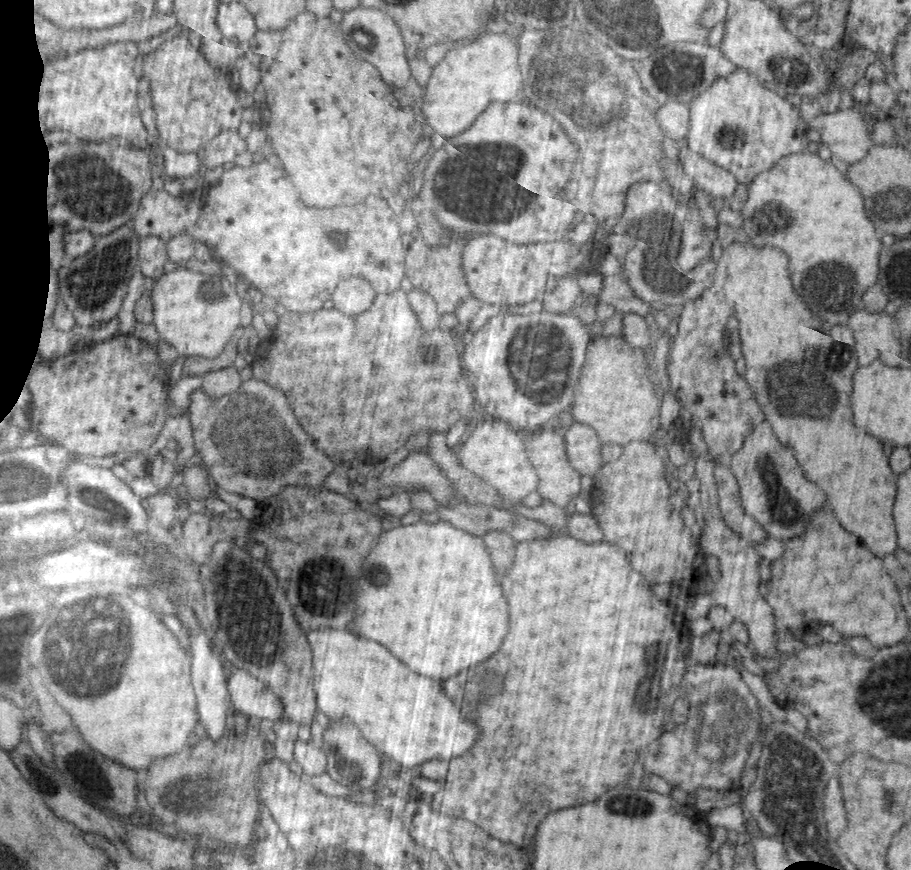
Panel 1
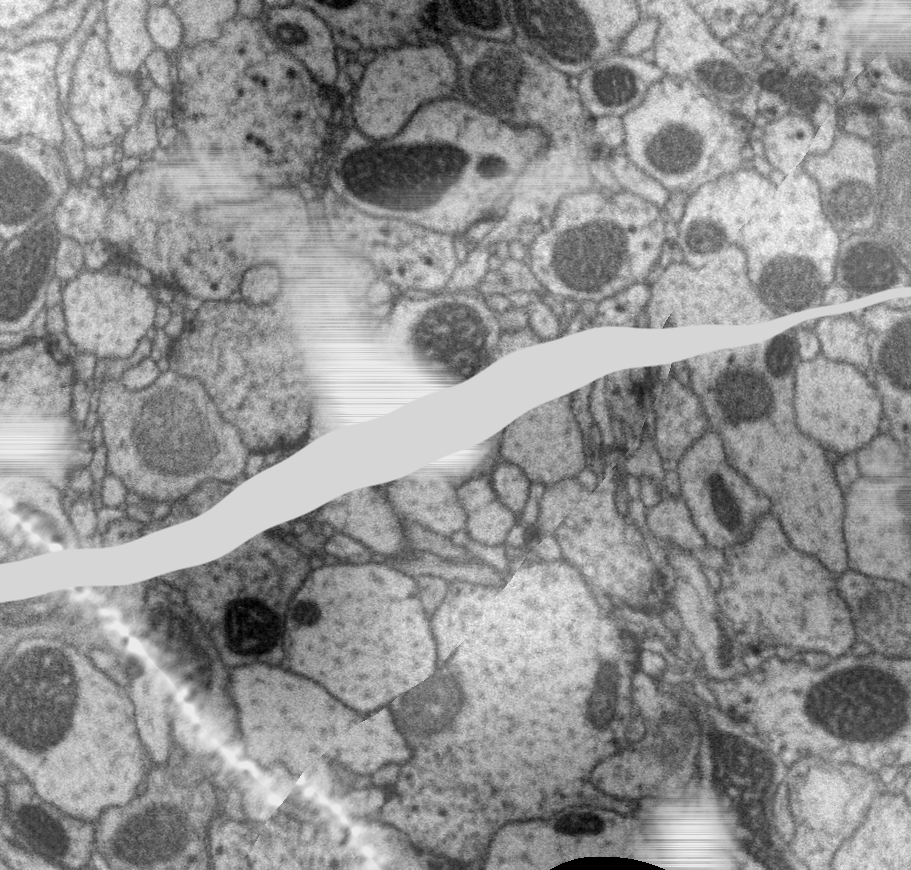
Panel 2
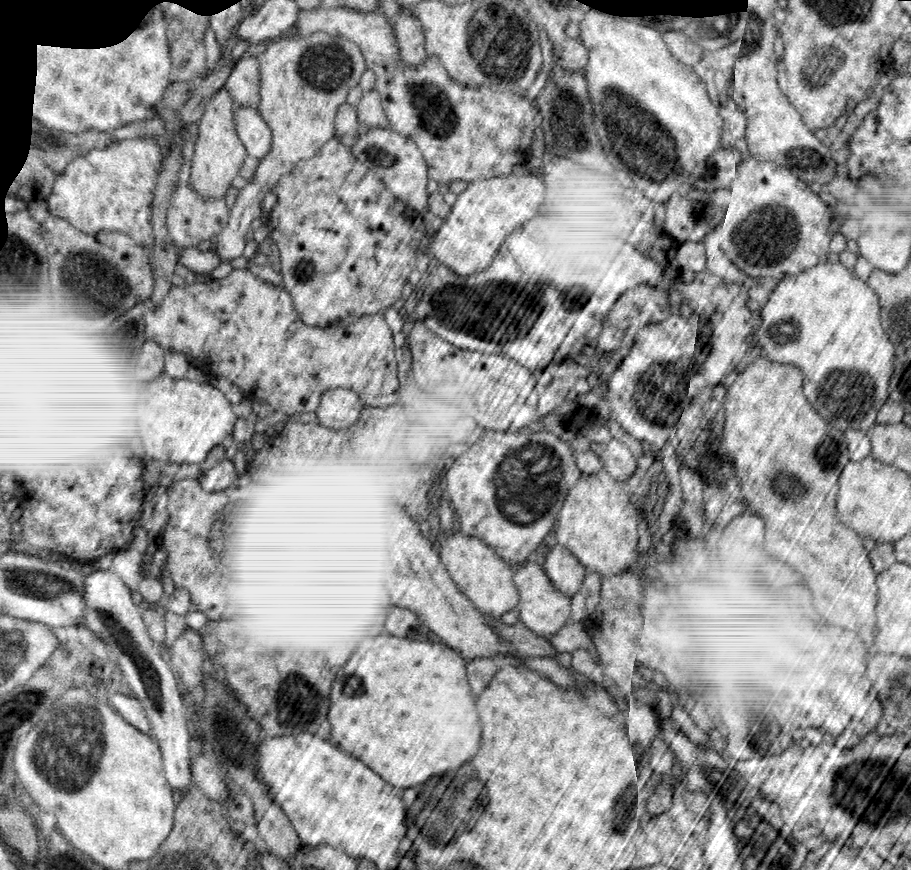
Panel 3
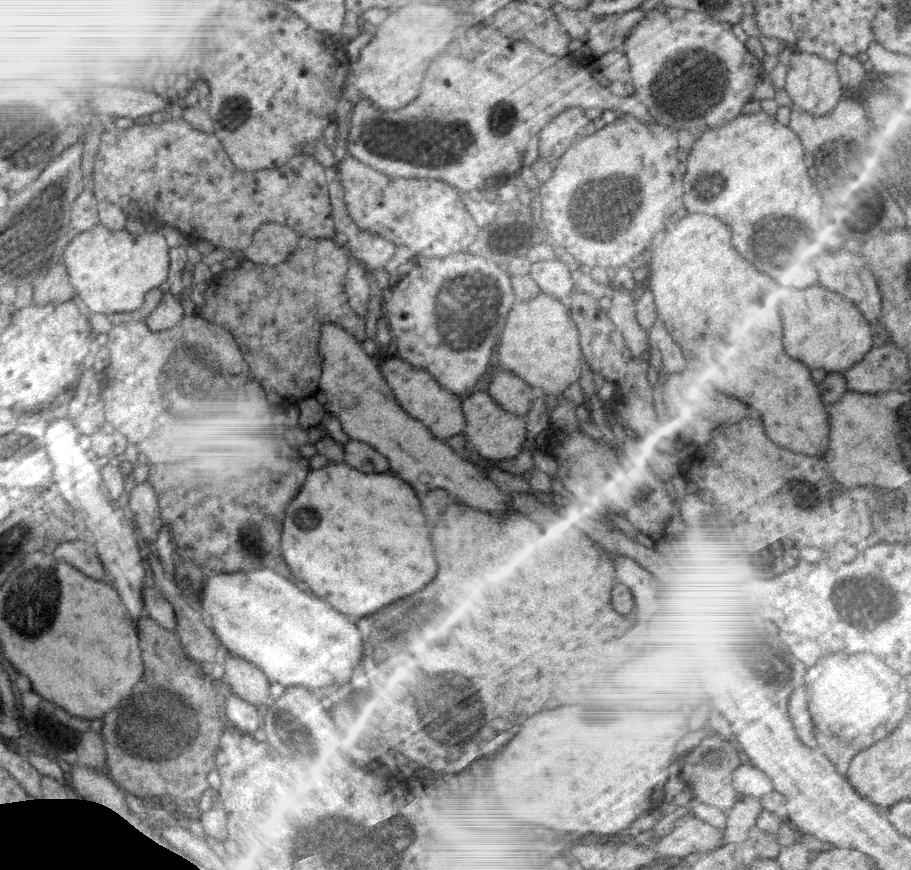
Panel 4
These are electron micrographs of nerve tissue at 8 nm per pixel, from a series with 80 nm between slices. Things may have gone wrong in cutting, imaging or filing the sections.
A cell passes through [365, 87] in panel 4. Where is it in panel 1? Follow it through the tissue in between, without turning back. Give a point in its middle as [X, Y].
[487, 70]

